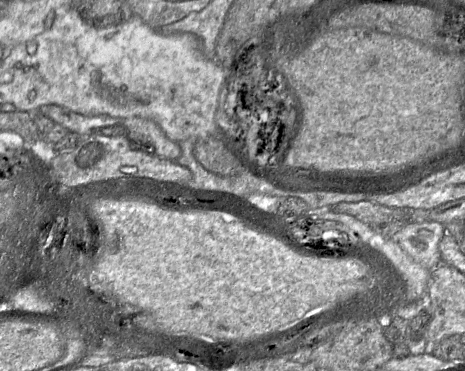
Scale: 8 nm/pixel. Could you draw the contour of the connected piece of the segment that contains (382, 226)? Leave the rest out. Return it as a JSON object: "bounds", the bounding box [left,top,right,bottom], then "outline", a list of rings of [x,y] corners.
{"bounds":[332,201,431,237],"outline":[[[361,201],[357,203],[341,202],[332,207],[332,212],[347,214],[355,217],[361,222],[367,224],[375,232],[380,233],[384,237],[392,237],[395,233],[401,230],[405,225],[413,221],[431,221],[431,220],[410,220],[408,210],[417,210],[412,208],[389,208],[376,203],[368,201]]]}

